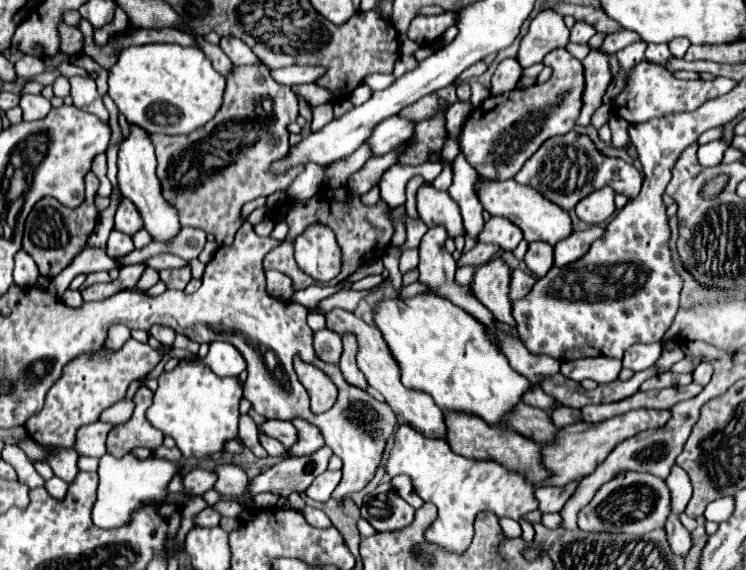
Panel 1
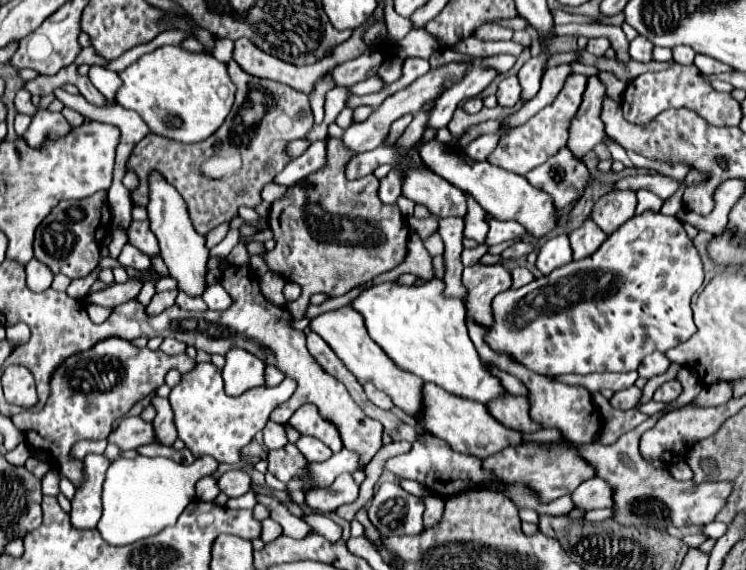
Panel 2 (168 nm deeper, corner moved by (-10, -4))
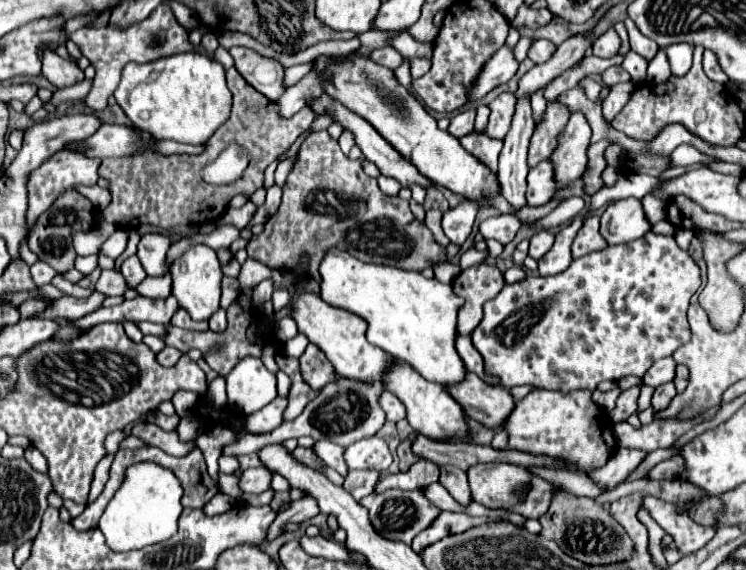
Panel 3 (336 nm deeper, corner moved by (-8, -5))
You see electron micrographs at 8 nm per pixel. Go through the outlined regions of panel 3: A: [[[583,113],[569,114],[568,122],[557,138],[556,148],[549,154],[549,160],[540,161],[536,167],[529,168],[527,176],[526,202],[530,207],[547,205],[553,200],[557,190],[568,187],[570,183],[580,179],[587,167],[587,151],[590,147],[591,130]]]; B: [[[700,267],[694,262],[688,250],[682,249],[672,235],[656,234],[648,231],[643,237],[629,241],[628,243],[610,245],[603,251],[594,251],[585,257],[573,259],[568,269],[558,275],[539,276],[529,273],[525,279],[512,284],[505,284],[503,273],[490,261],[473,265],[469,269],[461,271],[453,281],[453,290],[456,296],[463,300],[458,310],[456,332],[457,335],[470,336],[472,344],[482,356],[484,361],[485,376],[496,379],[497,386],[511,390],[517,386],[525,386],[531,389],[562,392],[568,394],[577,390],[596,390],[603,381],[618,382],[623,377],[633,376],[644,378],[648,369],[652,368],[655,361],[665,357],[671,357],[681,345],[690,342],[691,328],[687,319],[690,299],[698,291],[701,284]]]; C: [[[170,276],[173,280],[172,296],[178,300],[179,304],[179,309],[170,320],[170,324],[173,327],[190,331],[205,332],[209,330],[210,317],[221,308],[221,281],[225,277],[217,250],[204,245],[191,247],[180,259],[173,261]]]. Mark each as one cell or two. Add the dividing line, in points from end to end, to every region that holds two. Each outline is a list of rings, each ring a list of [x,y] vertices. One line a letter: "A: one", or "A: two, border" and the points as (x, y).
A: two, border (549, 159), (552, 166), (552, 179), (557, 189)
B: two, border (505, 284), (482, 306), (481, 319), (469, 335)
C: two, border (179, 308), (181, 307), (194, 320), (208, 320)

